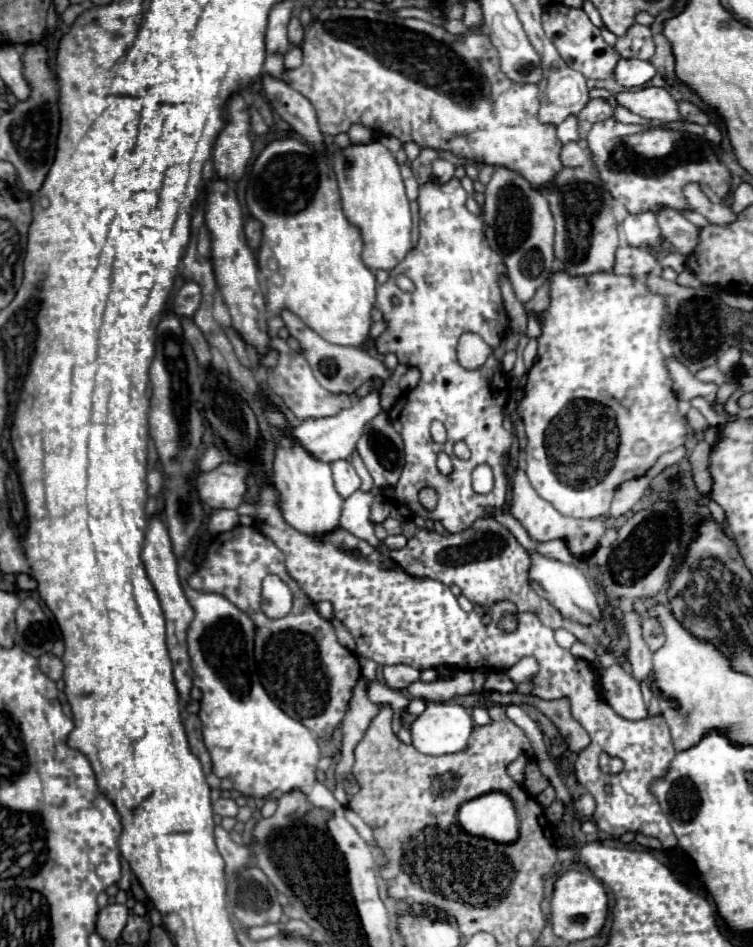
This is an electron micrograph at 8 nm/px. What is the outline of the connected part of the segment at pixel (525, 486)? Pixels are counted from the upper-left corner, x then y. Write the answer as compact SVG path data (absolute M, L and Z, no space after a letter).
M514 470L512 474L512 500L508 504L508 512L526 528L526 532L532 536L532 540L538 542L548 542L548 540L564 540L570 554L574 558L588 558L594 554L594 550L598 548L600 538L606 532L604 520L602 518L592 518L592 520L574 520L574 518L566 518L560 516L560 512L556 512L552 508L552 504L548 504L546 500L542 500L534 488L530 486L526 474L522 470Z

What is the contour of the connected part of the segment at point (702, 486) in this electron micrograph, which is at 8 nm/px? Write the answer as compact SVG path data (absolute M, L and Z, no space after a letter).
M698 442L696 448L690 454L690 466L692 466L692 478L696 484L696 490L704 496L712 490L712 476L710 476L710 452L712 448L706 442Z

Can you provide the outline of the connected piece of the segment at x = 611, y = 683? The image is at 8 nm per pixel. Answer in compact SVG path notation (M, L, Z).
M618 664L604 670L602 694L604 700L614 708L614 712L628 720L640 720L648 716L638 682L630 674L626 674Z

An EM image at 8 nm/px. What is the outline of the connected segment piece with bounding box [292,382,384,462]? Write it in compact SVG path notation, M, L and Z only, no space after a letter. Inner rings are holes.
M382 382L376 384L372 388L370 394L362 396L360 400L354 402L352 408L336 414L336 416L330 416L330 418L316 418L316 420L304 420L302 424L298 424L296 428L292 428L292 436L296 440L300 440L300 444L304 444L304 448L308 448L308 452L312 452L318 460L324 460L324 462L334 462L334 460L340 460L340 458L348 458L356 446L356 442L360 440L360 436L364 434L366 426L378 416L384 412L384 408L380 406L380 390L382 390Z

